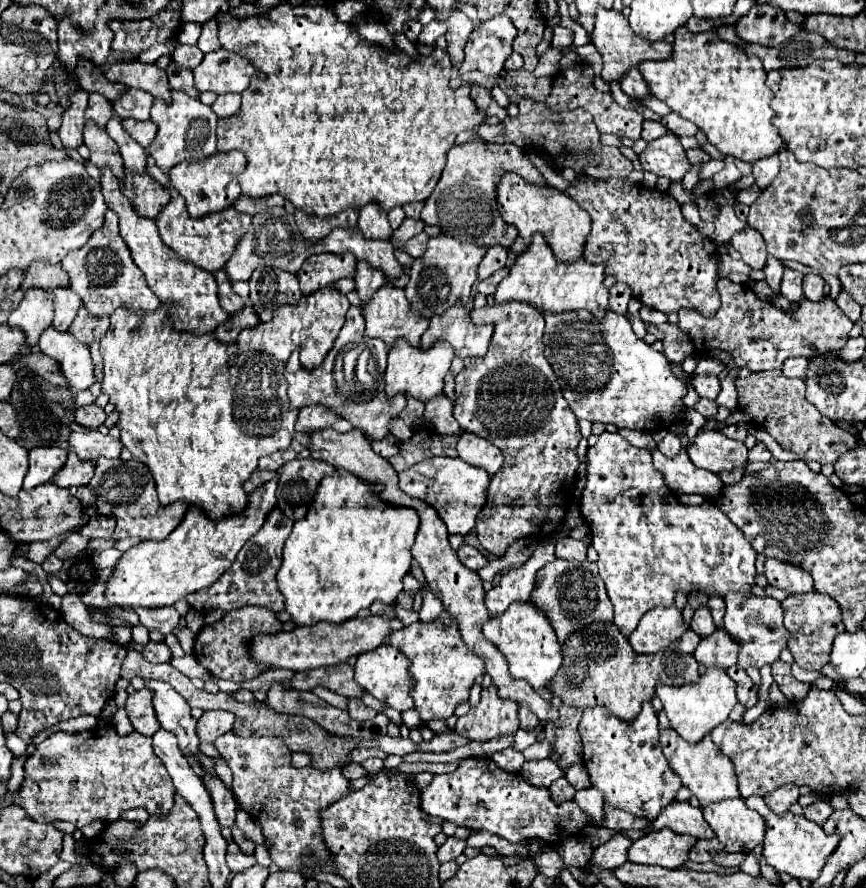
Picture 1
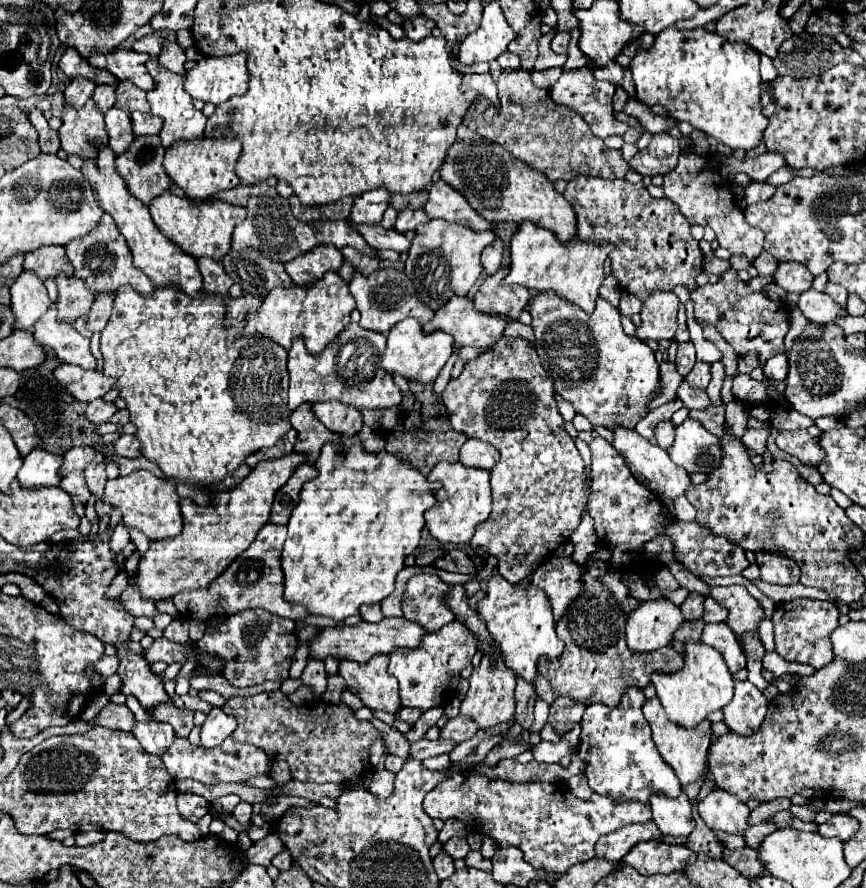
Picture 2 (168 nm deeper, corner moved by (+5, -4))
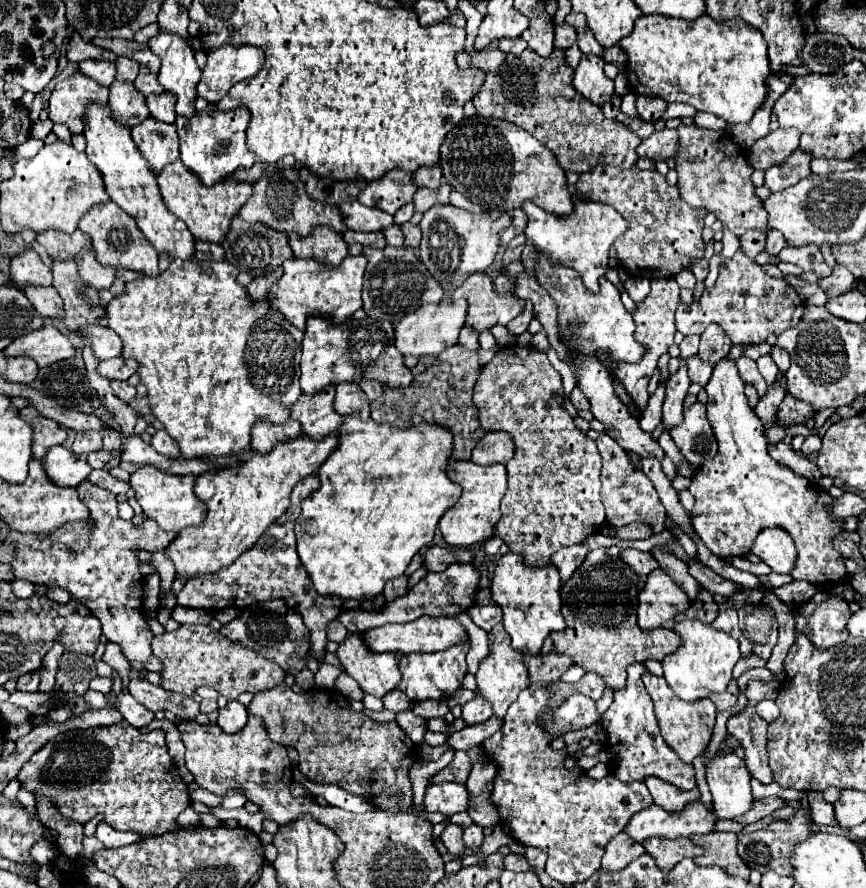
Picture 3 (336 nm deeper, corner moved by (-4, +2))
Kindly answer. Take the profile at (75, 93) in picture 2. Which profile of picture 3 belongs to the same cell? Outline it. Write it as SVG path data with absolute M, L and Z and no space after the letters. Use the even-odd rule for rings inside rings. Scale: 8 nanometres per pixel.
M83 61L79 63L79 71L105 87L109 87L115 81L115 73L117 73L115 63L109 61Z

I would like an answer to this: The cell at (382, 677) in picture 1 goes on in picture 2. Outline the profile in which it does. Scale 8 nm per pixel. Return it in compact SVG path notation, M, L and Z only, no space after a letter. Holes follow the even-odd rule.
M388 655L372 657L366 663L340 661L340 675L346 681L346 689L358 695L366 707L374 711L386 711L396 715L400 711L398 681L386 673Z

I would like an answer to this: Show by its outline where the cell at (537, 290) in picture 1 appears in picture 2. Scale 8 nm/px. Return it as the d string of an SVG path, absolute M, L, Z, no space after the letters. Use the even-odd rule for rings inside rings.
M530 221L518 227L510 243L510 271L502 285L524 285L538 293L552 291L554 295L578 305L586 313L594 311L596 299L600 297L600 285L604 281L604 261L610 255L612 245L598 247L574 237L568 243L560 243L556 235Z

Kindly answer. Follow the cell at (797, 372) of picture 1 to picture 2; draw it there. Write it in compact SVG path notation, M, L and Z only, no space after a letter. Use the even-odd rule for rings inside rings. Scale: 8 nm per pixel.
M780 353L772 359L766 361L764 365L764 375L768 379L774 379L774 381L784 381L786 379L786 369L788 369L788 361L786 361L786 355Z

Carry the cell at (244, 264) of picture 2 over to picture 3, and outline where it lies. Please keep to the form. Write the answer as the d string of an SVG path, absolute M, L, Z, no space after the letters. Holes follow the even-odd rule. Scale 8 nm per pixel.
M237 215L231 219L229 233L225 235L221 247L225 249L225 261L235 265L239 271L247 271L253 277L267 275L277 269L285 259L293 259L293 251L289 247L287 235L279 231L271 231L271 227L263 227L263 223L243 223Z

